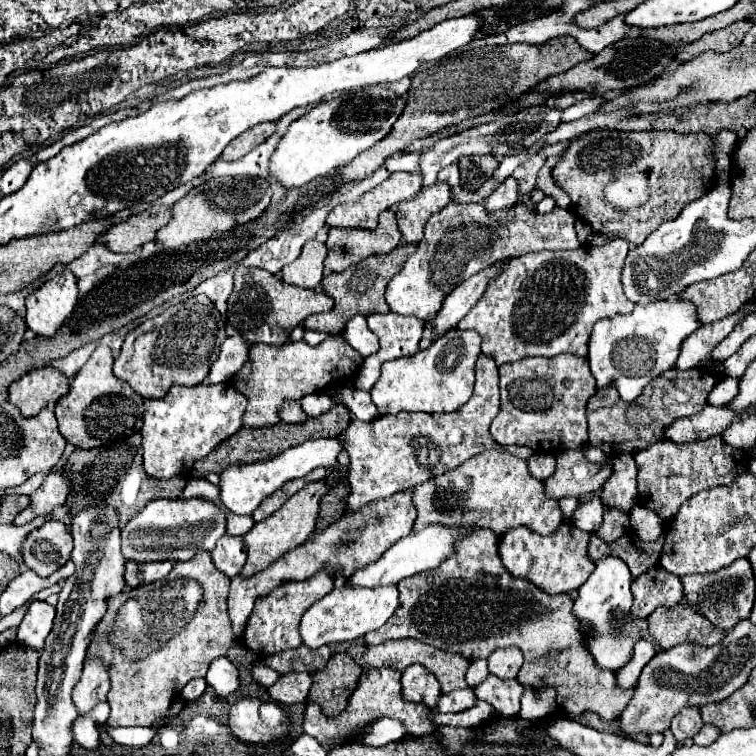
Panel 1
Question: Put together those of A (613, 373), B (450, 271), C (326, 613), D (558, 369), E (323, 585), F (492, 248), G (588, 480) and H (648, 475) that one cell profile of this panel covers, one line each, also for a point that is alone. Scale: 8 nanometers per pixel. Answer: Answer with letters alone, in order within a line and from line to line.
A
B F
C
D
E
G
H

